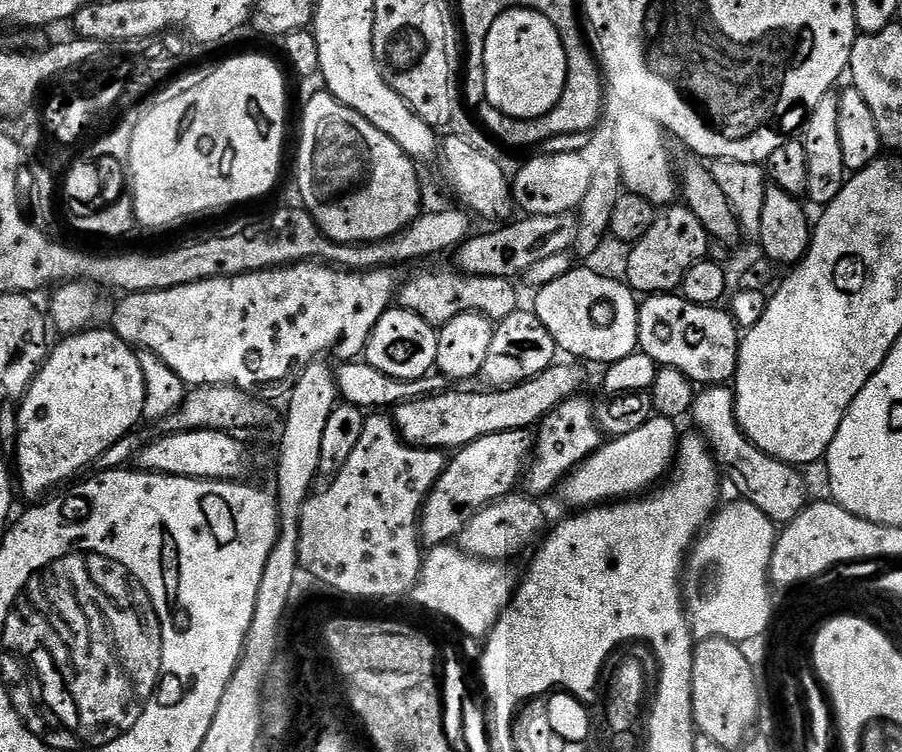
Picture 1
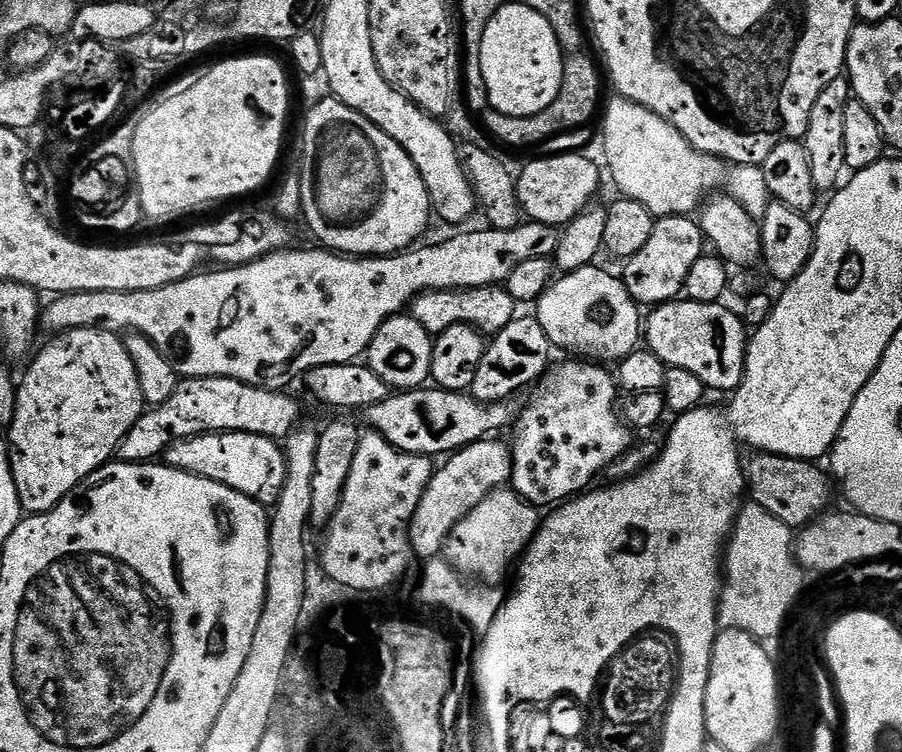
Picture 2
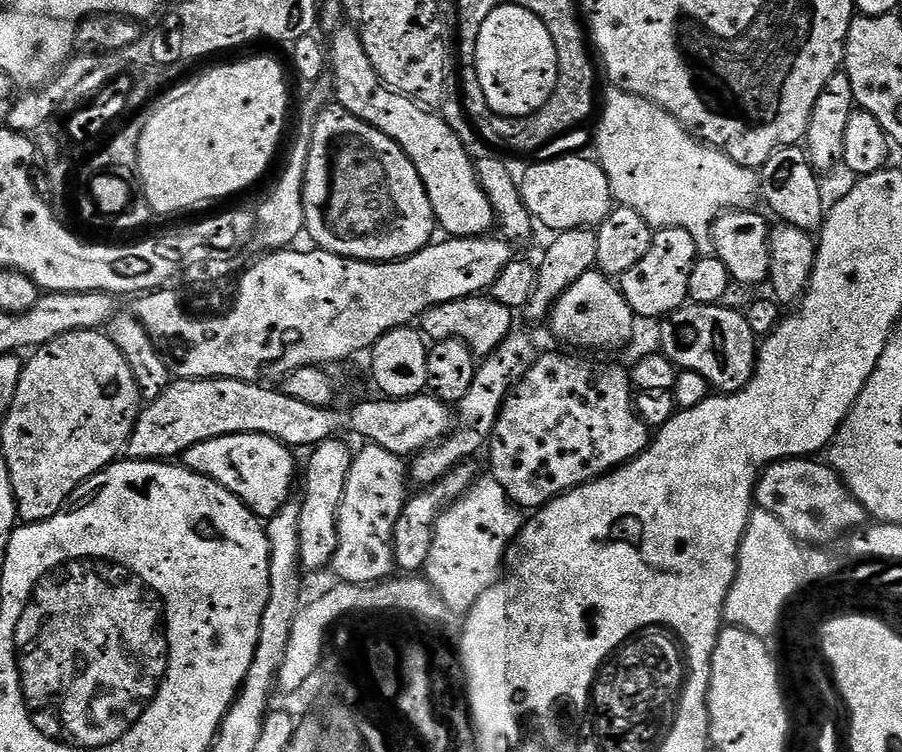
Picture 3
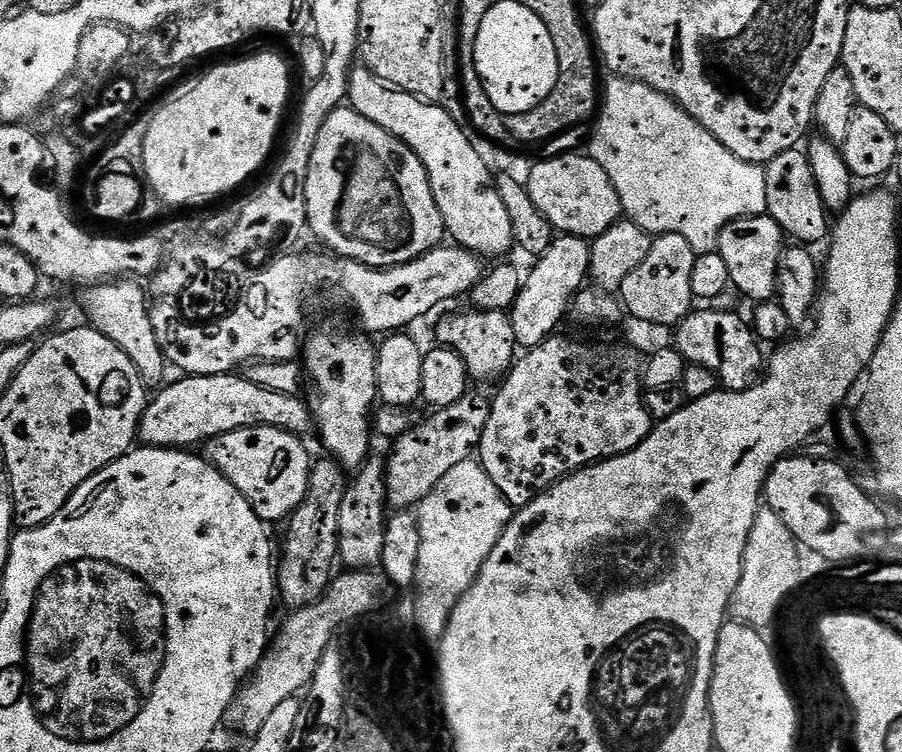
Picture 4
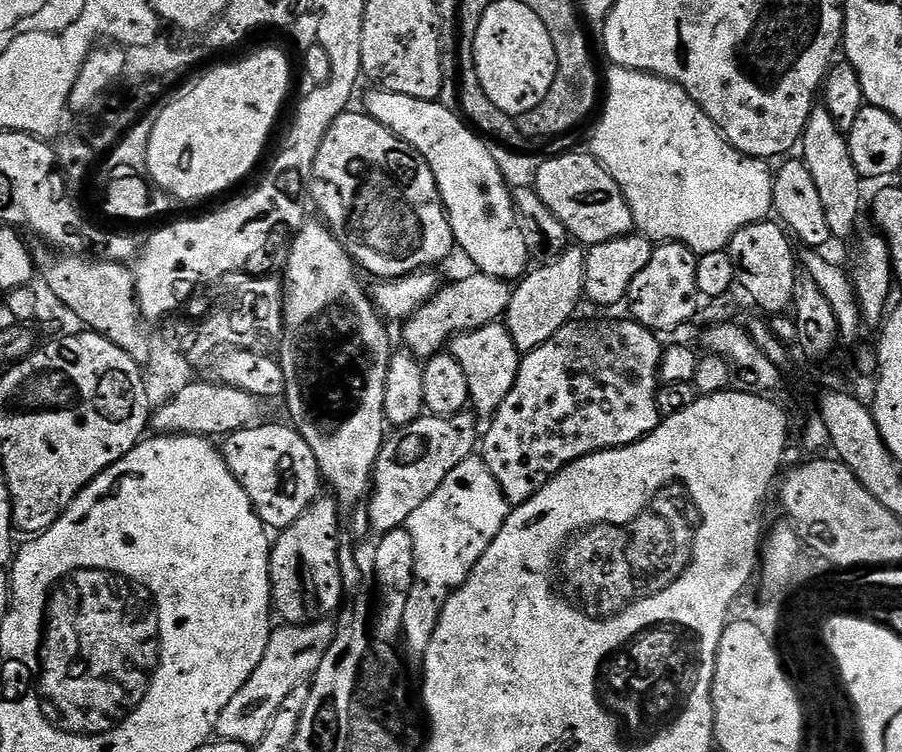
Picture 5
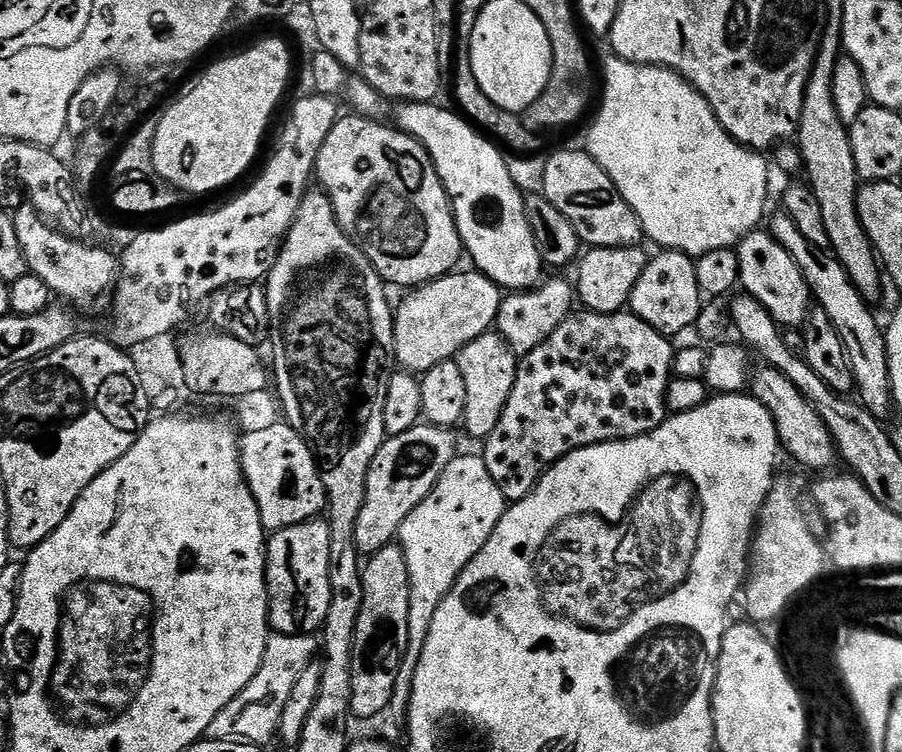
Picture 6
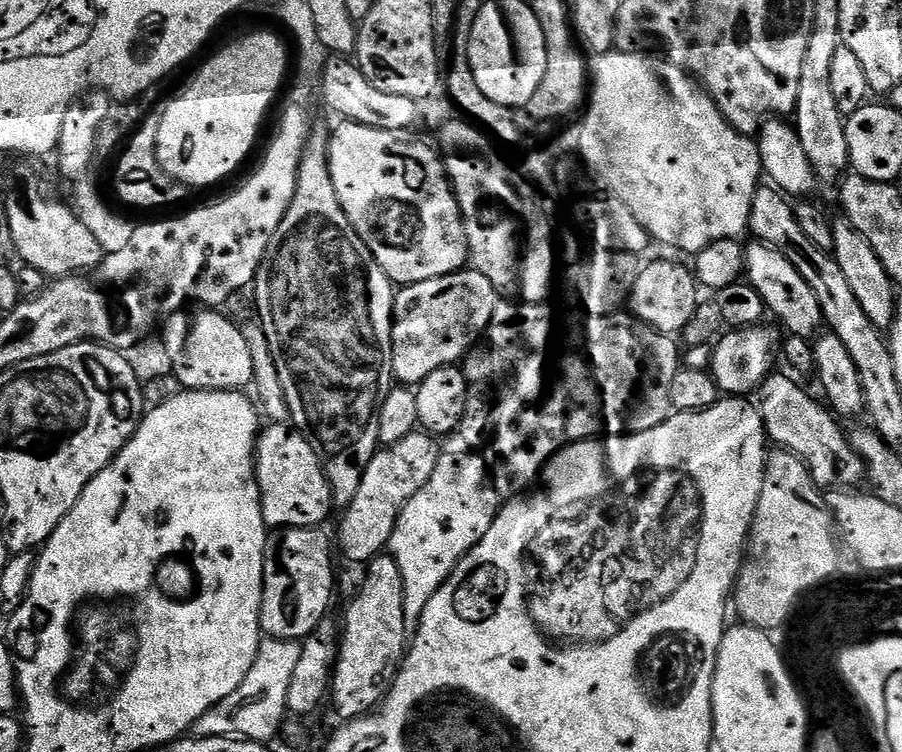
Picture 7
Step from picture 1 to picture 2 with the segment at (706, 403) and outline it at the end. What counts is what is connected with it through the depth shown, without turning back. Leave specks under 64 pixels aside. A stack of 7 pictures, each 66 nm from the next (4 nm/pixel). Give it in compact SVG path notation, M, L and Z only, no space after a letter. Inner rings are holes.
M756 454L753 457L753 460L749 464L747 461L746 464L746 488L750 493L751 503L757 504L774 518L780 519L792 530L803 529L813 520L825 515L830 504L828 503L829 477L827 475L824 477L816 469L819 467L815 463L771 454Z

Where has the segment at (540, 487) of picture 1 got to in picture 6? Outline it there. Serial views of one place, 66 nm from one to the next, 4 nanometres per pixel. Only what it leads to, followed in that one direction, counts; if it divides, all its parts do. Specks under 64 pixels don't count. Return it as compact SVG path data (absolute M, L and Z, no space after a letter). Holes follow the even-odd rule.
M576 310L560 323L546 342L542 342L542 346L523 353L516 366L514 390L510 390L506 410L502 410L498 426L494 426L494 434L482 444L486 470L490 470L490 478L498 482L498 490L502 490L505 501L526 498L536 489L545 472L575 448L645 436L664 423L664 399L668 382L674 376L672 344L669 337L642 322L642 318L632 315L631 311L602 314Z

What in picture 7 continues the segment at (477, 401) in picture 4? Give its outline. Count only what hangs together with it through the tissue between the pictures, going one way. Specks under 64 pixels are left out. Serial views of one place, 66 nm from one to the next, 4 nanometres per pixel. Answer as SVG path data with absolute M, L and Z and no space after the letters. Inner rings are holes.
M417 430L411 432L406 438L402 438L402 442L394 442L383 450L377 451L370 466L366 466L366 474L362 474L362 486L358 486L358 494L354 494L354 502L350 502L348 507L343 509L341 516L344 517L340 520L339 555L341 552L346 559L364 566L387 549L398 514L404 509L406 502L410 502L410 498L414 498L414 494L418 494L418 490L422 490L422 486L430 482L430 474L434 472L434 466L438 466L442 449L436 444L439 444L437 437L430 436L423 430Z

